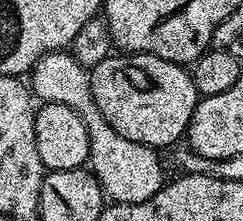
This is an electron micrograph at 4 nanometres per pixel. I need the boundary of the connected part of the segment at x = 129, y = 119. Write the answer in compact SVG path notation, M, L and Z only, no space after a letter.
M135 53L133 55L111 55L105 57L96 67L89 70L92 95L96 99L96 107L104 119L124 139L132 139L132 143L149 145L152 149L165 150L165 145L174 145L186 136L186 128L190 125L192 115L199 103L196 83L189 68L166 61L156 53Z

